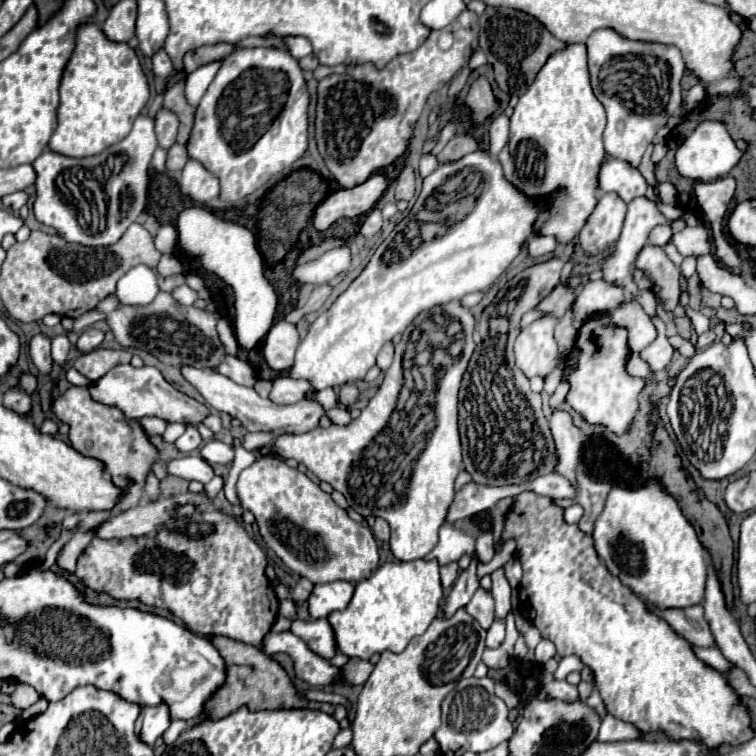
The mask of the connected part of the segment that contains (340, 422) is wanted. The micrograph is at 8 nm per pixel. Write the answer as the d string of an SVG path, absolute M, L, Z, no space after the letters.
M331 408L329 412L327 412L327 418L331 418L331 422L333 424L337 424L337 426L345 426L345 424L349 424L351 422L351 416L349 416L349 412L343 408Z

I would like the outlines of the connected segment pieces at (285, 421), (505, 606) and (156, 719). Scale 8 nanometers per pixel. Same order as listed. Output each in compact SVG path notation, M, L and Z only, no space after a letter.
M181 366L181 374L191 386L195 386L195 390L205 398L205 402L211 408L231 414L249 432L273 432L277 436L287 434L287 432L303 434L303 432L309 432L309 430L317 428L317 422L323 416L323 408L313 400L303 400L303 402L297 402L297 404L291 404L291 406L279 406L279 404L271 402L269 398L261 398L253 388L241 386L241 384L233 382L229 376L223 376L217 368Z
M503 566L497 568L491 574L491 580L493 580L491 592L493 592L493 598L495 598L495 616L505 618L507 612L511 610L511 586L509 586L509 582L505 578Z
M167 706L157 708L145 708L143 710L143 728L141 728L141 742L147 746L155 746L155 740L163 736L163 732L169 728L171 718Z

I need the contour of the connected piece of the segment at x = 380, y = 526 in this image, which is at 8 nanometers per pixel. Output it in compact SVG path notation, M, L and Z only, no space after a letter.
M377 518L377 520L375 520L375 526L373 526L373 534L375 534L375 538L377 538L377 540L389 542L389 538L391 538L389 524L387 524L383 518Z

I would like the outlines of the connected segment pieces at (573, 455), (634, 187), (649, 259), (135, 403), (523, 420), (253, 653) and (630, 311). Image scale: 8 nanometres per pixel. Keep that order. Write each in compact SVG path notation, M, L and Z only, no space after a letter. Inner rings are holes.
M555 410L551 420L551 434L557 448L557 466L555 472L569 478L569 482L577 488L577 462L581 456L583 446L583 434L577 426L573 426L571 416L567 412Z
M609 158L603 164L599 176L599 188L603 192L617 192L627 204L631 202L631 198L647 196L647 182L641 176L641 172L617 158Z
M645 244L635 260L637 268L643 268L655 280L655 288L659 288L661 298L665 300L665 310L673 310L679 302L679 276L681 268L675 266L661 246Z
M119 364L111 368L103 378L91 380L87 390L95 402L119 408L127 418L133 418L133 420L145 418L145 416L157 416L167 422L181 422L187 426L195 426L195 424L201 424L211 414L205 402L199 402L193 396L179 390L155 366L135 368L131 364Z
M551 258L525 268L499 290L495 300L479 318L483 344L475 350L459 390L463 466L477 484L523 484L539 474L553 472L555 452L547 434L549 424L541 410L541 394L531 392L529 380L515 368L513 342L519 334L521 316L527 310L533 310L537 302L559 282L563 264L565 262L561 258ZM503 322L507 322L505 330Z
M213 636L211 642L217 646L221 656L227 662L227 682L225 686L207 702L207 710L211 712L211 718L225 718L227 714L233 714L241 706L247 706L249 710L273 710L273 708L313 708L313 710L323 710L327 714L335 712L333 704L323 704L323 702L311 702L305 698L303 692L297 690L297 686L291 682L287 676L285 668L275 662L271 656L267 656L263 650L223 638L223 636Z
M635 300L621 302L617 308L609 310L609 314L613 318L613 324L629 328L629 346L633 352L641 352L655 340L655 324Z

